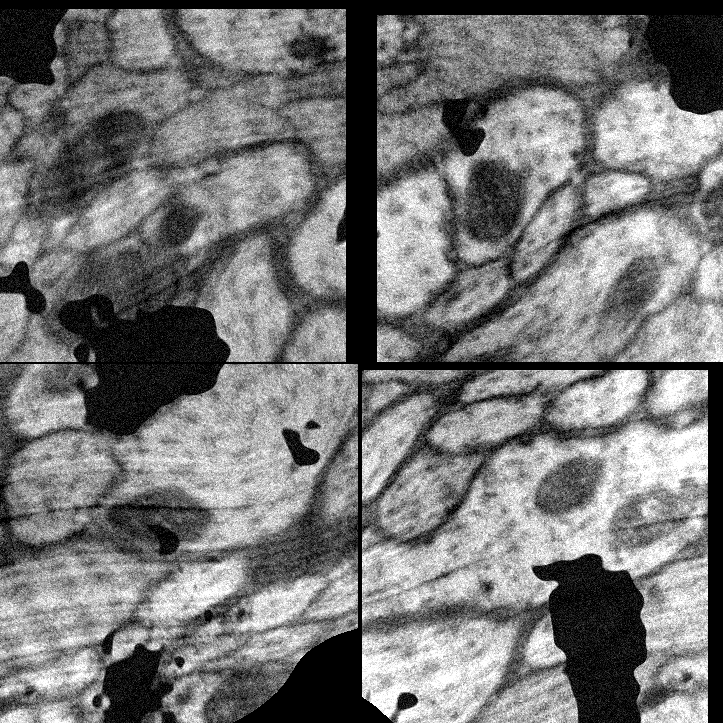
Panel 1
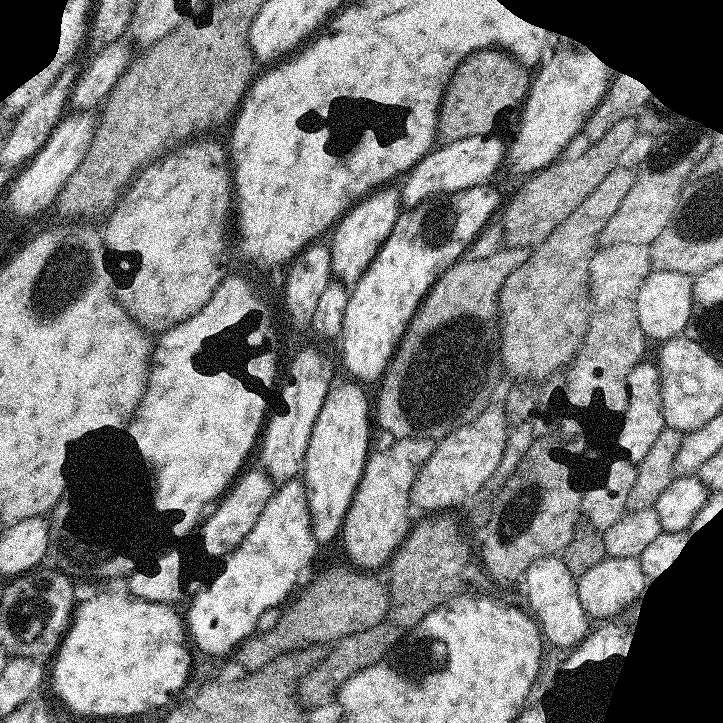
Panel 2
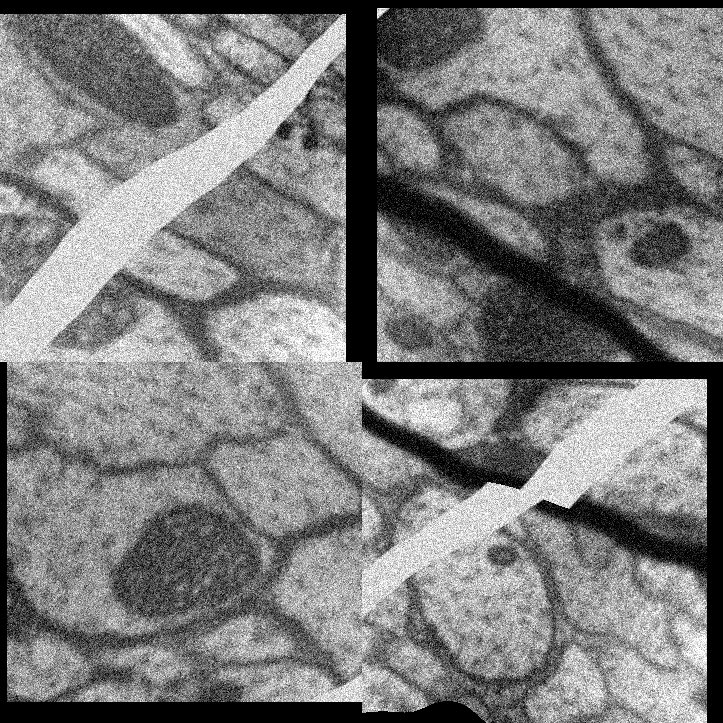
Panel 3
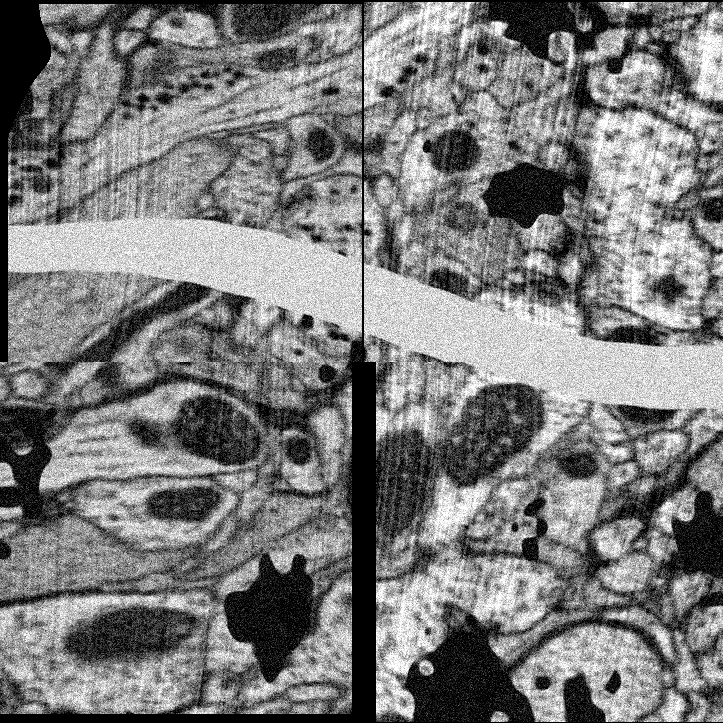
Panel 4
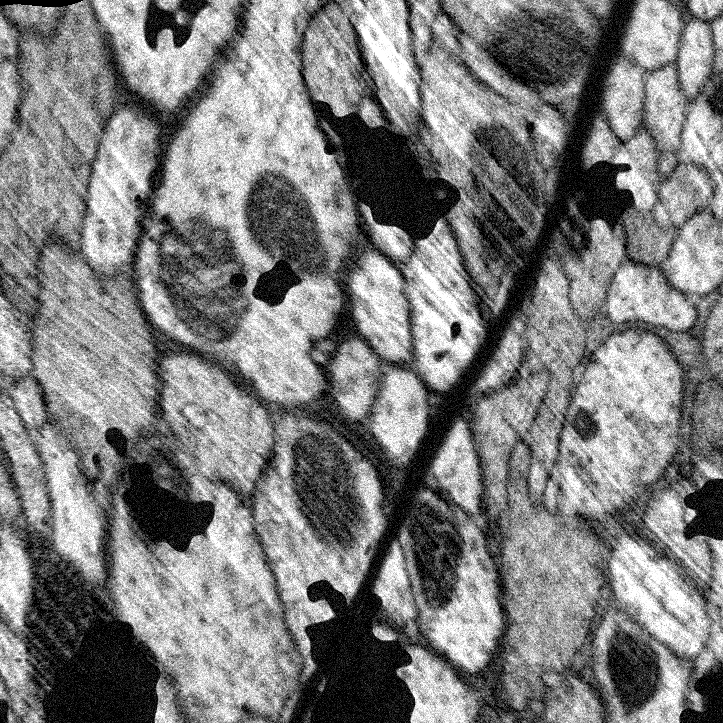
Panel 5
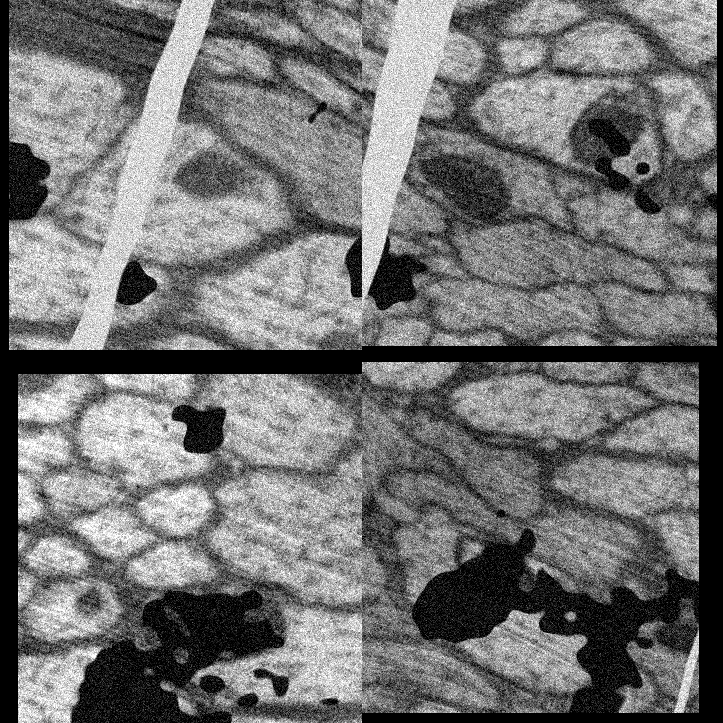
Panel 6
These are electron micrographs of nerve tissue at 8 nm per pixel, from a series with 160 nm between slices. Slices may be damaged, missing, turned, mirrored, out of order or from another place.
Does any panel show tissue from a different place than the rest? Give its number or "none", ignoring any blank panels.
4

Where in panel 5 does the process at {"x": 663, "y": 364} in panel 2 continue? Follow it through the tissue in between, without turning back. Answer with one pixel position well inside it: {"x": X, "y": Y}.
{"x": 644, "y": 23}

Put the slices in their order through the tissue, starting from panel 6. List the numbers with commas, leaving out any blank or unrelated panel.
6, 2, 1, 5, 3

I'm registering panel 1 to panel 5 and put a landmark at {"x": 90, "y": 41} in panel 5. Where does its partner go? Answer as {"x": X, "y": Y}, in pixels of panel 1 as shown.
{"x": 516, "y": 705}

